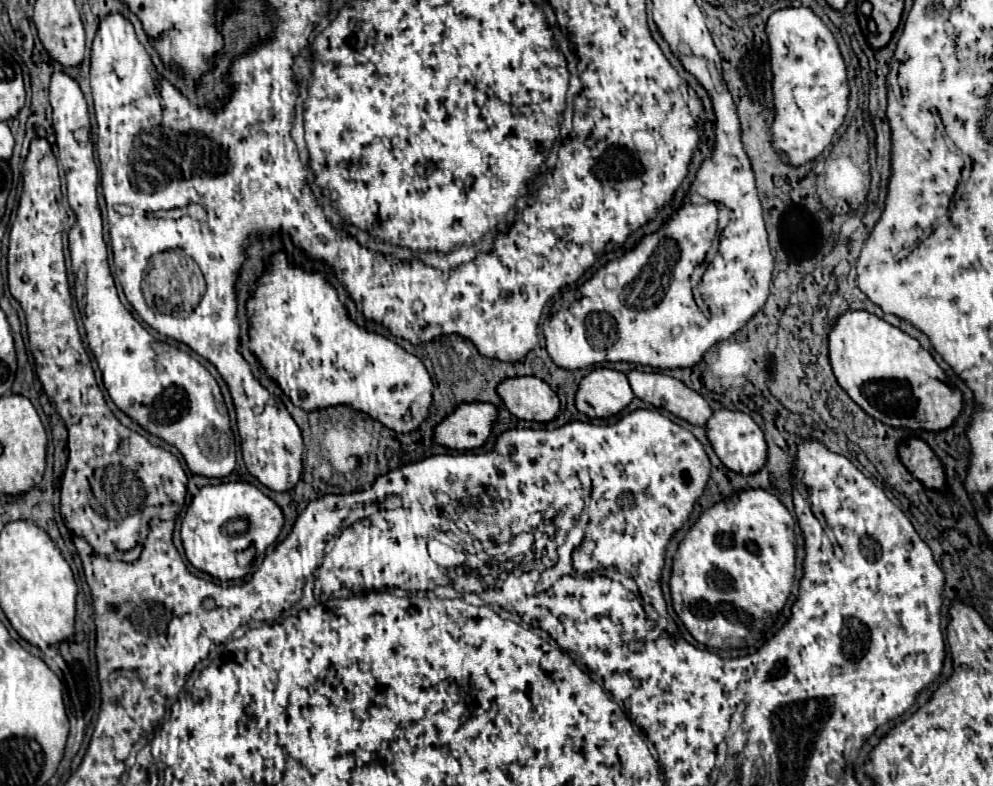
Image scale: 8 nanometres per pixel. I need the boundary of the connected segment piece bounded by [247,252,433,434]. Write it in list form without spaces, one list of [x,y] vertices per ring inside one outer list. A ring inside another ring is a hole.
[[[285,252],[275,254],[269,270],[259,278],[255,296],[247,302],[247,314],[251,322],[249,348],[295,406],[311,412],[327,406],[347,404],[379,420],[383,426],[403,434],[415,432],[427,420],[433,400],[433,384],[423,362],[405,352],[393,340],[367,332],[351,322],[339,302],[337,290],[325,280],[323,274],[307,272],[295,266]]]

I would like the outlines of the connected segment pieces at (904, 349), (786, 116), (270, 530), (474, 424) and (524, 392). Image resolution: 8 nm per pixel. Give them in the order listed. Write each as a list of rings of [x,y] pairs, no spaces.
[[[855,310],[839,316],[837,324],[829,334],[829,358],[835,378],[841,384],[841,388],[849,394],[849,398],[855,404],[859,404],[869,416],[891,428],[905,428],[911,432],[941,432],[951,428],[963,412],[961,390],[949,384],[947,374],[933,360],[933,356],[925,348],[921,348],[921,344],[915,338],[891,326],[889,322],[877,318],[875,314]]]
[[[807,6],[799,8],[783,8],[769,16],[767,26],[769,40],[769,64],[773,72],[773,125],[772,147],[777,152],[785,153],[791,166],[803,166],[813,158],[821,156],[825,148],[831,144],[833,134],[845,122],[845,114],[849,108],[849,84],[847,84],[847,68],[841,56],[839,44],[833,32],[823,24],[823,20]]]
[[[223,482],[217,486],[203,486],[193,498],[181,526],[181,540],[187,560],[211,574],[213,578],[227,582],[243,578],[249,566],[237,564],[237,554],[253,546],[259,556],[277,540],[285,524],[281,508],[265,496],[257,486],[249,482]]]
[[[461,404],[435,430],[435,442],[453,450],[481,448],[493,430],[497,408],[493,404]]]
[[[535,376],[509,378],[497,388],[509,412],[521,420],[551,422],[559,414],[559,398],[551,386]]]

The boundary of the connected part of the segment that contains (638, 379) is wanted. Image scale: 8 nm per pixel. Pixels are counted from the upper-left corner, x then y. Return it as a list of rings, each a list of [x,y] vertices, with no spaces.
[[[633,370],[627,374],[629,384],[637,398],[655,408],[663,408],[693,426],[705,426],[713,410],[701,394],[687,388],[681,380],[671,378],[659,372],[639,372]]]

